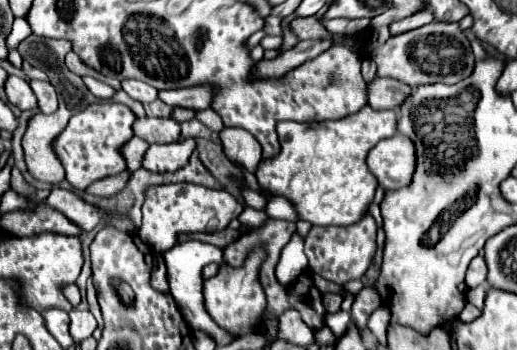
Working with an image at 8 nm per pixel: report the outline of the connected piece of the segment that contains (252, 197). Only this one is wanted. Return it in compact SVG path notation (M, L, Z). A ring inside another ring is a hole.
M243 189L243 199L253 209L265 209L265 205L267 205L267 197L263 197L261 193L257 193L253 189Z

